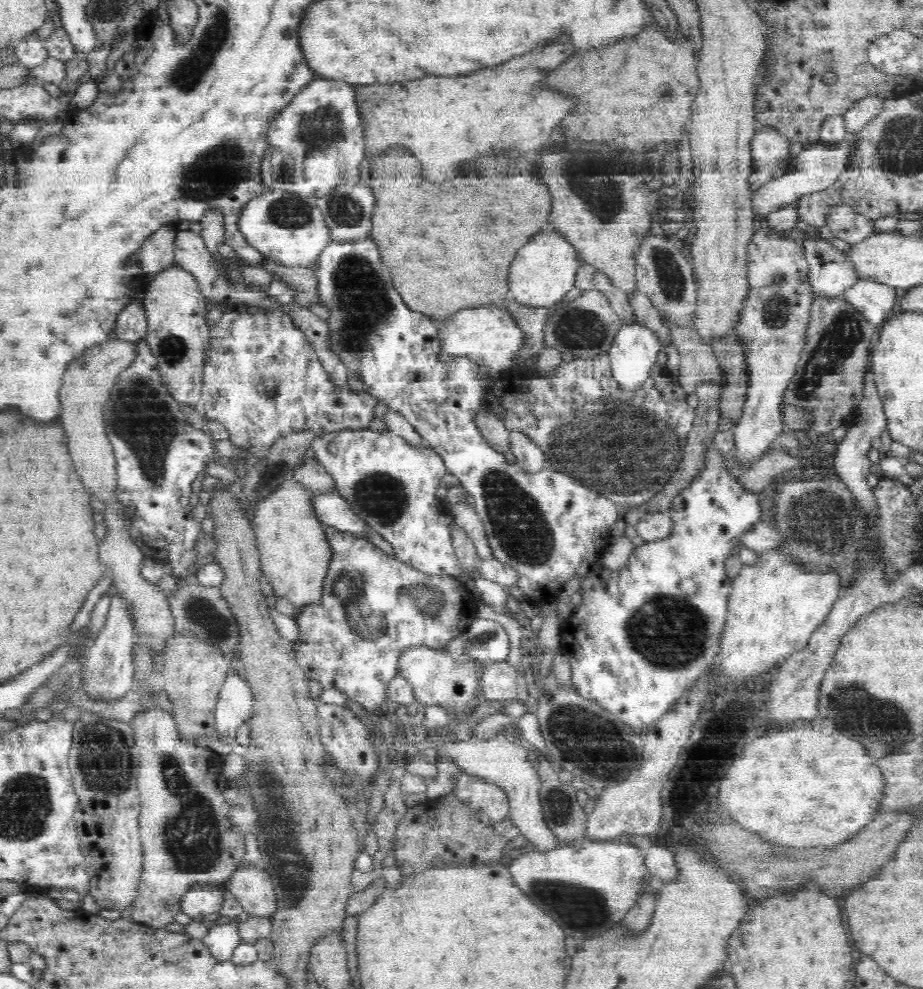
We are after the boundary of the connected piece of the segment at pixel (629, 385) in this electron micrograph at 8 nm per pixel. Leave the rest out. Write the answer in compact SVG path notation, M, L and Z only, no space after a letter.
M635 315L633 319L621 320L616 336L608 348L611 369L620 386L626 390L636 390L640 387L640 384L648 378L651 366L656 363L656 356L662 348L663 341L660 334L656 334L655 329L643 322L638 315Z

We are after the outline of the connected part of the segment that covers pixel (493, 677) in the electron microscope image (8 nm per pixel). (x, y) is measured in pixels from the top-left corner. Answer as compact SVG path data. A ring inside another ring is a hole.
M505 661L499 665L492 666L484 674L483 691L490 701L508 703L514 701L518 692L518 674L514 666Z

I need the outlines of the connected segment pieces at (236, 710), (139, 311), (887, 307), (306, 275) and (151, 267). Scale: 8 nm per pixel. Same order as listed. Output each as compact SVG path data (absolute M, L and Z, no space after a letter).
M234 669L227 672L216 704L215 730L220 739L233 744L234 732L251 717L253 694L249 683Z
M135 297L119 311L113 331L117 338L125 341L134 341L147 334L147 316L143 298Z
M862 276L845 290L844 297L862 311L870 322L881 326L892 315L896 304L896 286Z
M266 257L260 258L254 265L272 272L276 278L295 290L300 292L308 290L316 293L316 277L313 276L312 269L303 266L284 265Z
M160 228L153 233L135 252L137 264L145 274L145 280L175 264L176 230Z

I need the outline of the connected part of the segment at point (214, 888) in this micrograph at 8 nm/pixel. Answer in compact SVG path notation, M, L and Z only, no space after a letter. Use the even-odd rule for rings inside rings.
M226 883L196 885L183 896L183 912L201 920L201 917L221 910L227 892Z

